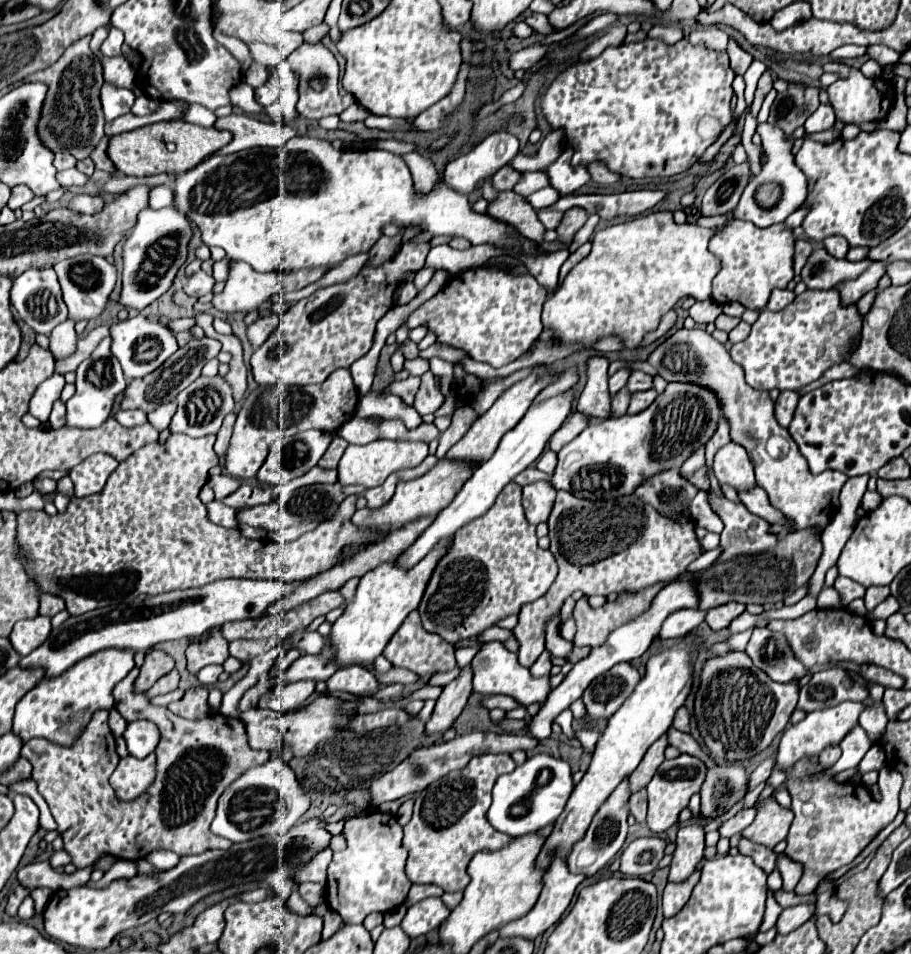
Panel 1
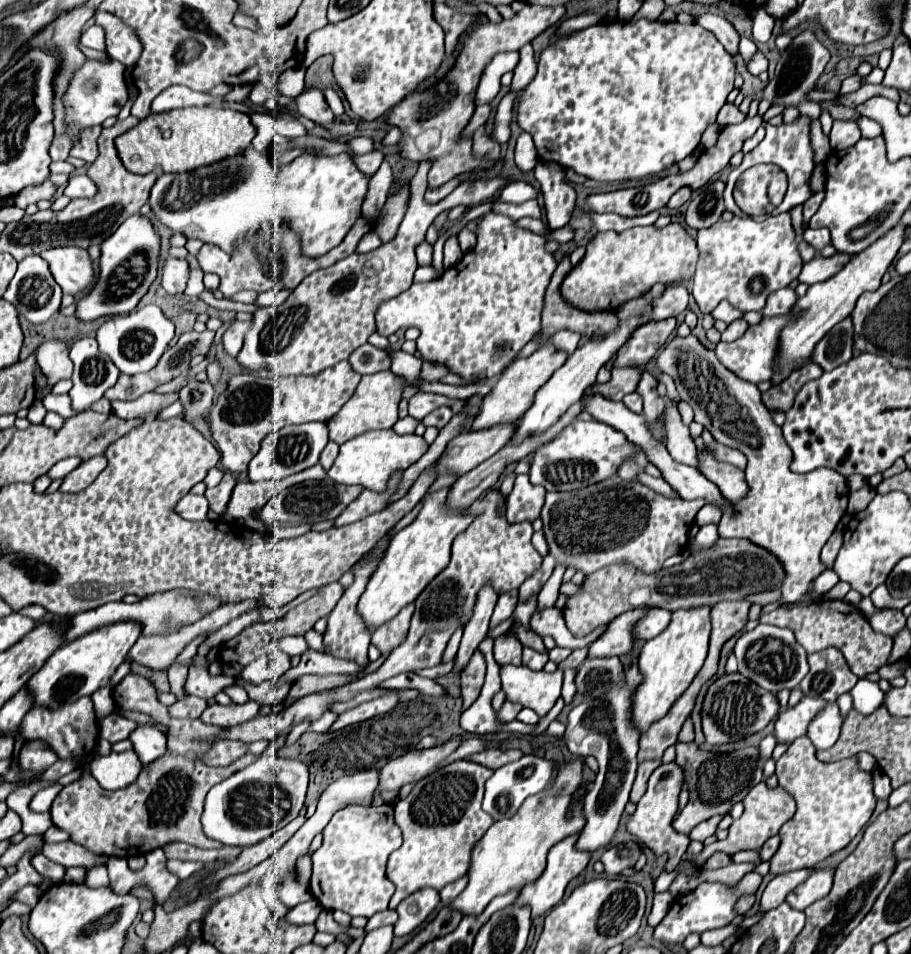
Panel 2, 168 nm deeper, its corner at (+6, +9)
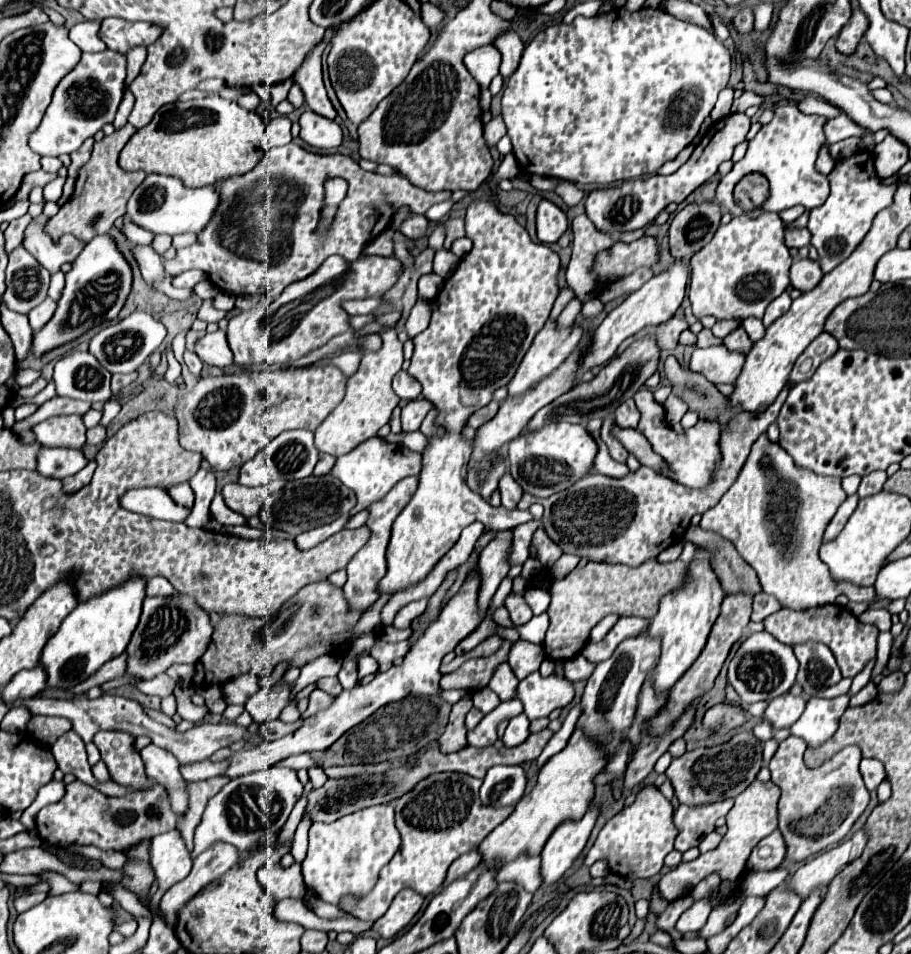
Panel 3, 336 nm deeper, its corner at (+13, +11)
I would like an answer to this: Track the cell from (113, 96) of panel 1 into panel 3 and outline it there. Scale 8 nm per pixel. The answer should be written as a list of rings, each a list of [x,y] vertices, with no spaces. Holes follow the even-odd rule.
[[[119,51],[83,53],[81,61],[59,81],[53,101],[47,107],[41,125],[31,133],[29,147],[39,155],[59,157],[71,154],[83,145],[85,139],[93,137],[103,125],[113,123],[117,107],[125,93],[127,61]]]

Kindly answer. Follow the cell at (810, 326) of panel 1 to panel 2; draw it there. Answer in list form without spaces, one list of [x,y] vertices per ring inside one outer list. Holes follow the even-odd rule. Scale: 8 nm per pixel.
[[[788,311],[788,315],[776,315],[776,317],[762,317],[760,323],[750,325],[746,335],[732,341],[732,343],[718,343],[718,359],[722,365],[726,365],[730,371],[734,371],[738,377],[750,381],[750,383],[760,383],[760,381],[770,381],[774,375],[774,365],[778,359],[778,343],[780,343],[780,331],[796,319],[796,311]]]

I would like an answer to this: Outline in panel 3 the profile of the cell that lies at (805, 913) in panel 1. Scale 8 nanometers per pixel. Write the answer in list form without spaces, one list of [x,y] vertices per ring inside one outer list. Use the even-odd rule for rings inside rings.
[[[861,827],[851,839],[839,843],[833,849],[823,851],[821,855],[817,855],[815,859],[811,859],[803,867],[799,867],[787,885],[791,889],[795,889],[801,897],[807,897],[811,893],[811,889],[831,883],[833,877],[841,869],[845,869],[845,865],[849,865],[851,861],[861,857],[865,845],[867,845],[867,833]]]

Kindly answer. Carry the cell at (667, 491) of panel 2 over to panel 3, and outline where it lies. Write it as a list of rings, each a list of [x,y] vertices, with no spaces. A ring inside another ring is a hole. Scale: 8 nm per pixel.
[[[593,431],[591,437],[595,437],[595,441],[599,445],[599,451],[597,451],[597,457],[595,457],[595,471],[603,473],[603,475],[611,475],[611,477],[625,477],[629,473],[627,465],[617,463],[609,457],[609,451],[605,449],[605,443],[599,437],[599,431]]]

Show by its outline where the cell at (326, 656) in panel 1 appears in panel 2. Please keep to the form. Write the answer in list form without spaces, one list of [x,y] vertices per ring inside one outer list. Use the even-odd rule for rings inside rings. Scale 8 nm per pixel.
[[[388,537],[380,539],[378,545],[380,545],[378,557],[376,557],[374,561],[362,563],[360,567],[354,569],[354,577],[356,577],[356,579],[354,579],[354,583],[344,591],[344,595],[340,597],[340,603],[338,603],[338,605],[332,609],[332,613],[328,615],[328,627],[326,627],[326,632],[323,635],[323,643],[328,655],[338,657],[338,659],[354,661],[354,663],[358,663],[360,667],[370,665],[370,659],[368,659],[368,646],[371,643],[371,635],[366,631],[366,627],[364,627],[360,615],[356,613],[356,603],[358,603],[358,599],[360,599],[360,593],[364,591],[364,587],[366,587],[366,583],[368,583],[370,573],[376,569],[376,561],[382,557],[382,553],[384,553],[384,549],[386,549],[386,545],[388,545]]]

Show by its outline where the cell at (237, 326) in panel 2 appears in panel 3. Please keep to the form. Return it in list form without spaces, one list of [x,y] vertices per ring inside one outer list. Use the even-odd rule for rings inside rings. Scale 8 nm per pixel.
[[[225,331],[207,333],[195,343],[195,355],[205,363],[213,367],[227,367],[233,363],[233,353],[227,345]]]

